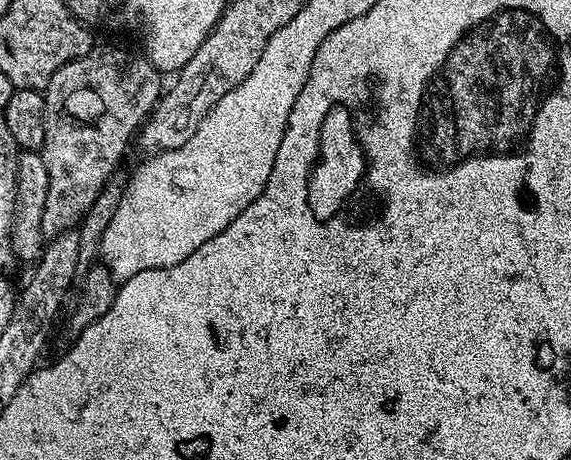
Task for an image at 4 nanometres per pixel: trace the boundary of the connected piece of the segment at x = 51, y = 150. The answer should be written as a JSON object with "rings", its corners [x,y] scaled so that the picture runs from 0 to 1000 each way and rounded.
{"rings":[[[180,98],[175,107],[173,100],[163,102],[149,120],[142,120],[142,128],[114,137],[114,146],[107,146],[100,163],[86,172],[79,196],[82,215],[79,311],[72,326],[86,385],[75,470],[75,502],[84,517],[126,504],[137,491],[147,467],[163,450],[170,424],[177,424],[187,391],[203,378],[207,367],[201,365],[207,363],[222,313],[228,307],[231,313],[250,267],[278,226],[280,209],[289,193],[289,185],[278,178],[282,161],[256,120],[238,115],[207,107],[201,98]]]}

